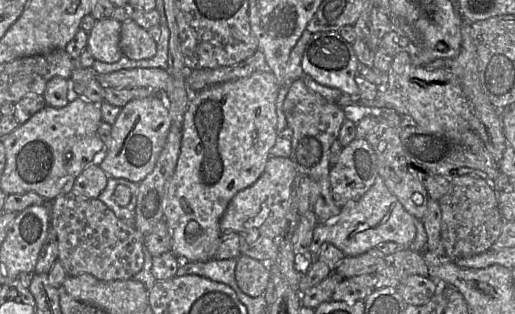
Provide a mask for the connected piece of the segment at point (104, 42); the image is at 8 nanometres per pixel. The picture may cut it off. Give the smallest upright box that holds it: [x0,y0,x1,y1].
[87,17,123,63]

